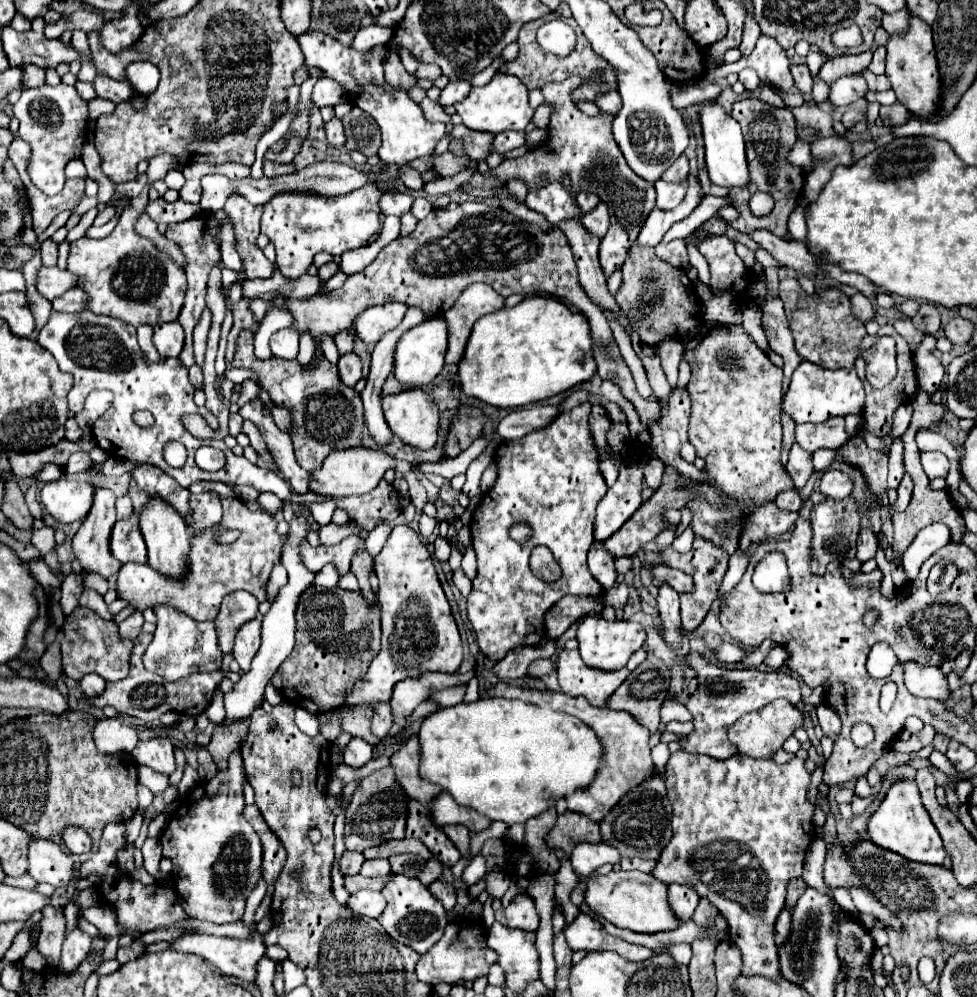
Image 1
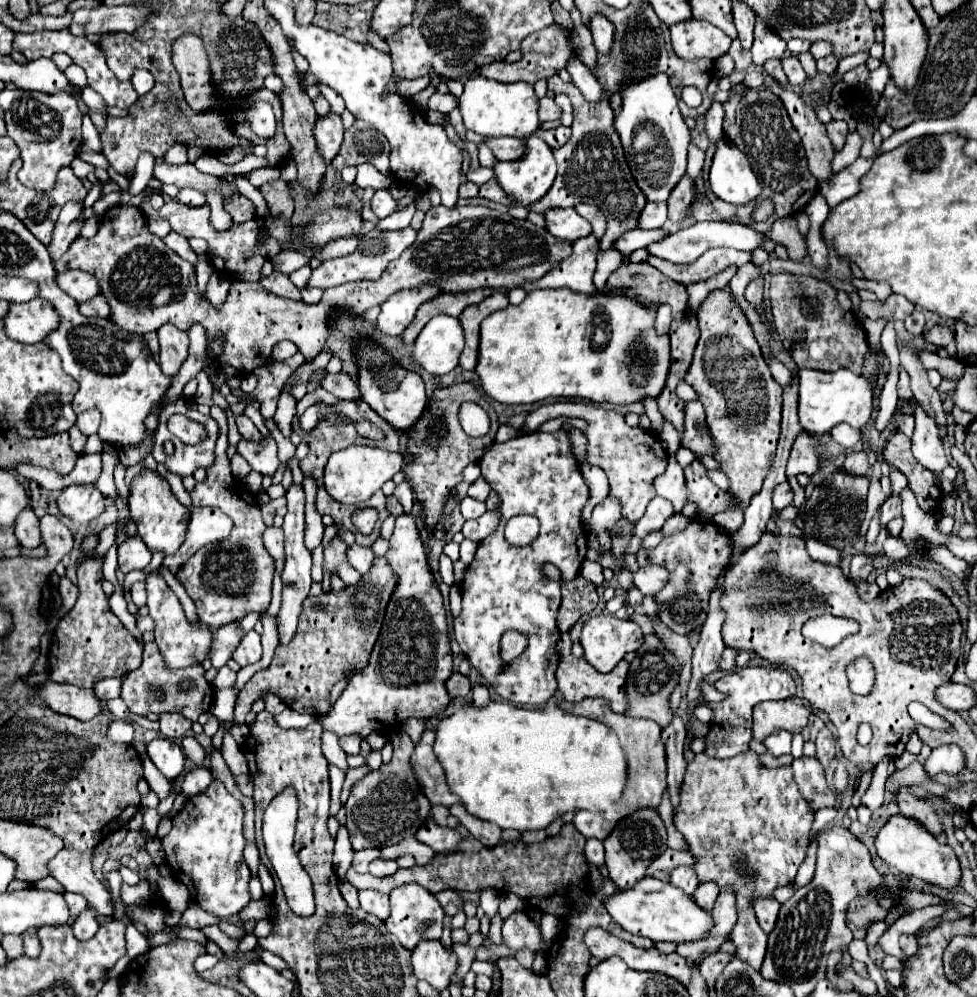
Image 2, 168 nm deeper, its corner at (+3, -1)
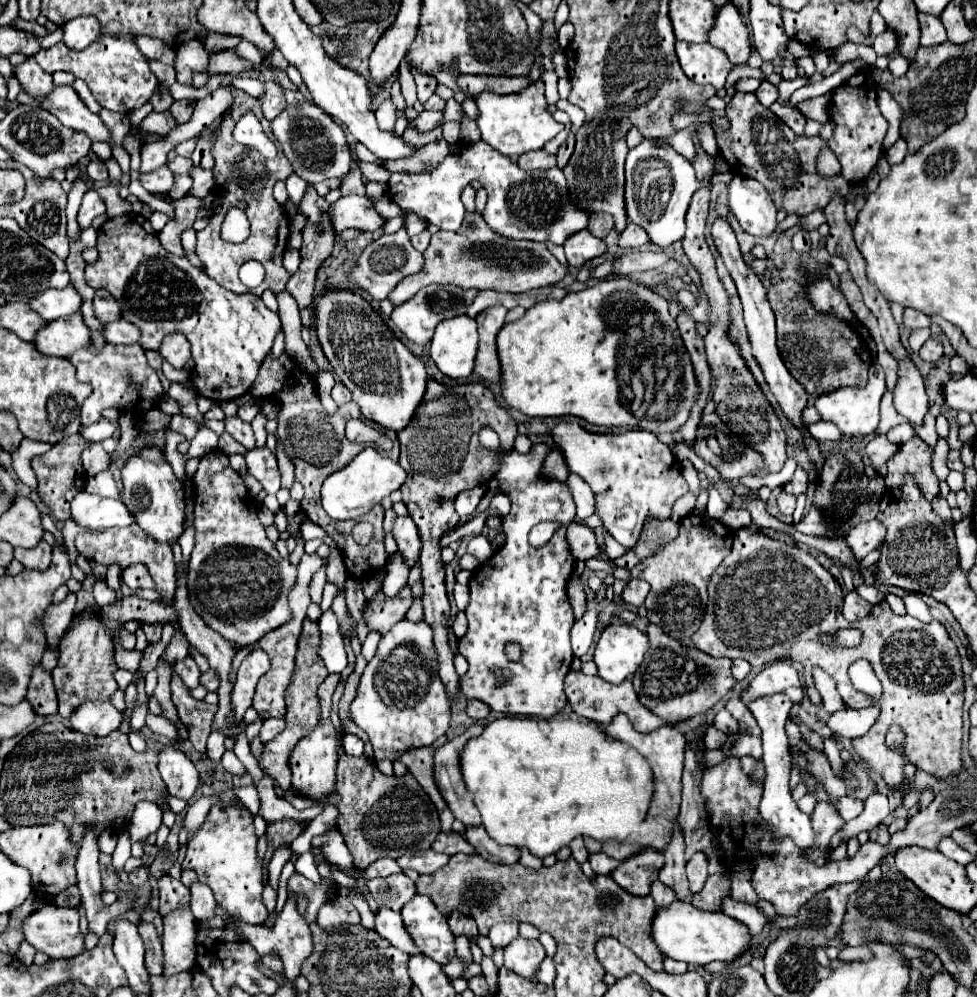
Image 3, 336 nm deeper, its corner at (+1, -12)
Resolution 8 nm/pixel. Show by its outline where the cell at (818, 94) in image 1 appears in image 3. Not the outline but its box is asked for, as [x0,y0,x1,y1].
[873,26,897,56]

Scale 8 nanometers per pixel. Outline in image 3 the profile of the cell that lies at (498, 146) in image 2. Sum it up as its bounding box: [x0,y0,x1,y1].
[519,150,557,170]

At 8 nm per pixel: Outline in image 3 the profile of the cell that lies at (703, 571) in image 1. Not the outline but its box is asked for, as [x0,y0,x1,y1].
[631,514,733,640]

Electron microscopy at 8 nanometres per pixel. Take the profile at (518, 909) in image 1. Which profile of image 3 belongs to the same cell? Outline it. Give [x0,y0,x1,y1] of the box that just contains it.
[505,938,545,980]

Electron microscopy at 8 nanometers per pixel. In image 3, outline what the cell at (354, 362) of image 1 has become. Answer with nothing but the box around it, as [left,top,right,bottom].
[331,382,351,406]

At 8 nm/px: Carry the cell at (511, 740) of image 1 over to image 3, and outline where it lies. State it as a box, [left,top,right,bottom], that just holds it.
[461,720,653,858]

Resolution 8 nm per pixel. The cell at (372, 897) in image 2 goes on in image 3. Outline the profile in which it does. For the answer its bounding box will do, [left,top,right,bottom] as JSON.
[375,908,421,956]

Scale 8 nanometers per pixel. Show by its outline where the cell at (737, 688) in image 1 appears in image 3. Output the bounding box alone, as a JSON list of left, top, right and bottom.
[743,662,803,704]

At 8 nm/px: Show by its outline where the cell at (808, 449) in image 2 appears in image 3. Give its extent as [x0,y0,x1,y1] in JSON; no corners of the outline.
[783,468,807,496]

